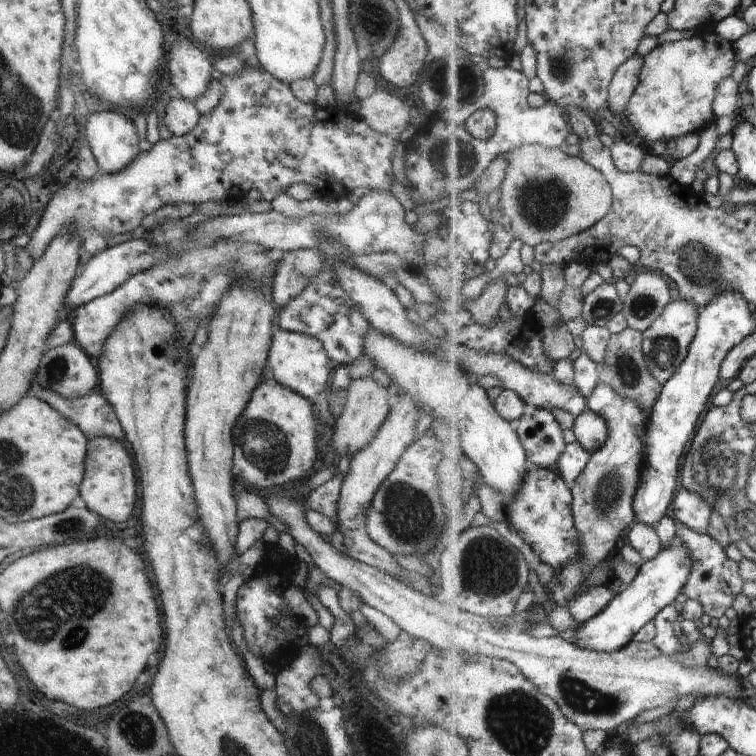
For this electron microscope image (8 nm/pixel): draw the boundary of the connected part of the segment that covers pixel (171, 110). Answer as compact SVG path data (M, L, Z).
M172 98L166 106L164 124L174 136L180 137L198 125L200 116L194 104L182 98Z

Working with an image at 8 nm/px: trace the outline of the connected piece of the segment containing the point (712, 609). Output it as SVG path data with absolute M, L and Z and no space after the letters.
M677 518L675 522L678 530L677 536L688 547L688 553L694 562L694 569L686 586L685 594L689 599L702 602L706 614L711 618L720 619L722 616L726 616L726 612L734 606L736 598L745 593L746 583L741 576L741 564L730 560L725 548L712 535L699 533Z

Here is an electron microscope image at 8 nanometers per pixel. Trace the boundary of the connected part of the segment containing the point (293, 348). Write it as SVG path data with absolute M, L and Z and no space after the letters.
M275 326L272 330L272 344L268 350L267 366L272 370L275 381L313 402L317 407L328 408L332 372L328 368L330 357L322 342L314 336L291 333Z

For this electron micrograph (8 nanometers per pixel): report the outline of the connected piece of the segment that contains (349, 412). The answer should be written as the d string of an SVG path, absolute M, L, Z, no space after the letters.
M372 377L354 380L348 386L348 396L342 414L337 418L337 425L332 436L332 447L337 456L352 458L359 450L366 448L378 434L378 430L392 407L392 398L387 388L381 386Z

